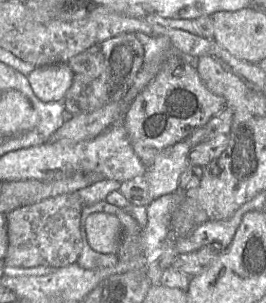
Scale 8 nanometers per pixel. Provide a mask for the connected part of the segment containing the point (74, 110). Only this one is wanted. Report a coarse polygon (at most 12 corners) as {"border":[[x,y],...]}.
{"border":[[129,32],[72,57],[66,115],[121,100],[141,70]]}

